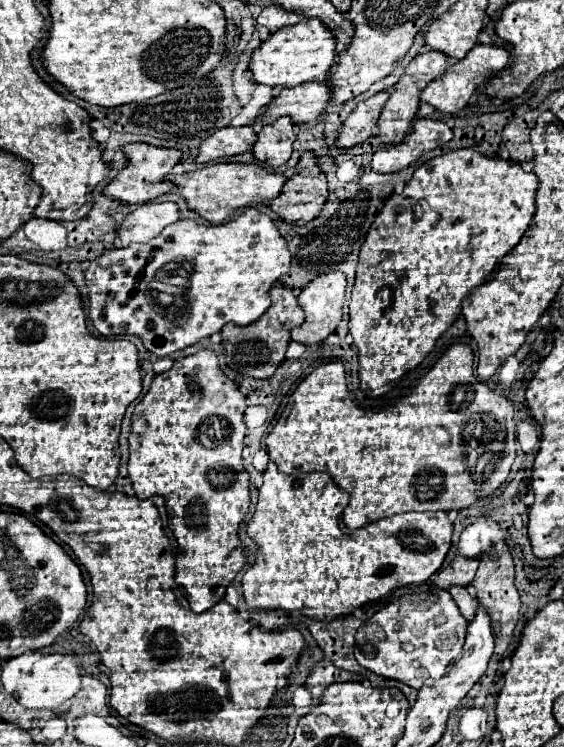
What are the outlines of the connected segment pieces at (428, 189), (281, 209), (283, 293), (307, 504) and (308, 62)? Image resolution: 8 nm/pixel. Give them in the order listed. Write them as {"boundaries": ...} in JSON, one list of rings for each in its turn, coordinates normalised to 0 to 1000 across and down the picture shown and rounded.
{"boundaries":[[[[824,198],[824,201],[793,203],[785,209],[775,209],[761,217],[754,217],[746,225],[736,228],[729,244],[718,249],[718,254],[711,260],[697,260],[683,270],[679,281],[668,286],[668,295],[661,297],[661,305],[654,305],[654,311],[647,316],[647,327],[640,329],[637,353],[633,353],[633,372],[629,372],[622,404],[619,404],[619,444],[629,455],[633,469],[637,469],[640,522],[651,530],[668,533],[668,530],[690,525],[693,511],[711,506],[718,498],[736,495],[754,482],[754,477],[768,469],[775,452],[810,428],[810,423],[817,418],[817,404],[824,402],[824,396],[832,396],[839,386],[871,375],[871,369],[885,353],[885,345],[892,345],[906,332],[913,332],[920,327],[924,316],[931,313],[931,308],[949,286],[949,254],[952,254],[952,236],[945,230],[931,230],[920,220],[902,220],[892,212],[863,212],[835,198]]],[[[541,203],[523,225],[523,233],[505,244],[498,260],[484,270],[470,270],[509,300],[541,303],[566,289],[580,270],[580,238],[562,209]]],[[[484,383],[480,386],[480,402],[484,407],[477,415],[449,434],[441,436],[420,436],[420,434],[399,434],[392,442],[395,463],[399,463],[399,479],[402,490],[424,501],[449,503],[449,506],[477,506],[491,495],[491,490],[505,482],[509,461],[516,458],[512,447],[523,436],[537,434],[537,415],[527,407],[527,399],[520,396],[516,386],[505,383]]],[[[484,618],[466,632],[466,648],[459,653],[459,669],[452,688],[438,704],[441,718],[459,731],[459,744],[445,763],[434,766],[427,784],[441,814],[463,817],[530,817],[544,827],[594,830],[622,822],[629,814],[668,803],[700,787],[722,782],[754,779],[771,763],[782,760],[789,742],[800,731],[803,701],[793,696],[793,685],[718,685],[697,693],[679,693],[640,707],[640,712],[615,715],[608,701],[608,680],[619,672],[619,661],[601,656],[583,635],[502,635]]],[[[548,24],[548,27],[534,27],[523,35],[512,35],[480,46],[480,51],[470,54],[449,70],[441,91],[452,102],[452,110],[459,112],[520,118],[537,110],[580,102],[583,91],[594,83],[594,64],[598,64],[598,54],[590,43],[583,43],[583,37],[569,27]]]]}

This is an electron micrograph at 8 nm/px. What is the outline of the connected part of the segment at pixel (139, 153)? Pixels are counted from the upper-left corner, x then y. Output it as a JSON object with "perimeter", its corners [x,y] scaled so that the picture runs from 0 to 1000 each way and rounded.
{"perimeter":[[[239,190],[239,193],[229,193],[225,198],[218,198],[218,203],[229,212],[225,225],[207,238],[200,238],[193,244],[193,249],[183,254],[200,268],[215,268],[225,273],[250,273],[250,270],[268,270],[268,268],[275,268],[275,265],[282,265],[282,262],[289,262],[310,252],[310,246],[296,244],[293,236],[303,230],[303,225],[310,220],[321,217],[321,212],[324,212],[321,201],[268,195],[257,190]]]}

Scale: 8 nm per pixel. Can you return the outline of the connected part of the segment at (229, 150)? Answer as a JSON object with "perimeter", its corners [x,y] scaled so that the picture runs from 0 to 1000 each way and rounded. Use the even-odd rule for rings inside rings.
{"perimeter":[[[424,169],[424,171],[392,171],[378,177],[353,198],[353,209],[346,217],[378,217],[385,212],[402,212],[413,206],[438,203],[452,195],[456,179],[445,169]]]}

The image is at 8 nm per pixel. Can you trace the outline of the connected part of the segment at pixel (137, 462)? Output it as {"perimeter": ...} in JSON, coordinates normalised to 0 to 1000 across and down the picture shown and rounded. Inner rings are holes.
{"perimeter":[[[378,469],[324,479],[303,495],[271,506],[264,525],[239,544],[229,581],[229,640],[243,667],[285,661],[300,685],[300,704],[317,728],[314,784],[324,787],[342,819],[363,819],[395,803],[399,787],[438,755],[438,734],[424,723],[424,704],[441,685],[441,635],[431,627],[434,530],[388,493]]]}

